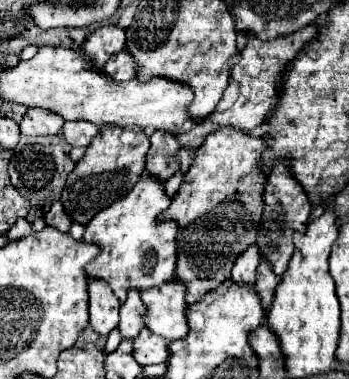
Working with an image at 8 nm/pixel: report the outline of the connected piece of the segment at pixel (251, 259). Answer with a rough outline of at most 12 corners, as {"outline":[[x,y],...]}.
{"outline":[[249,246],[237,258],[231,280],[253,286],[261,262],[257,246]]}

